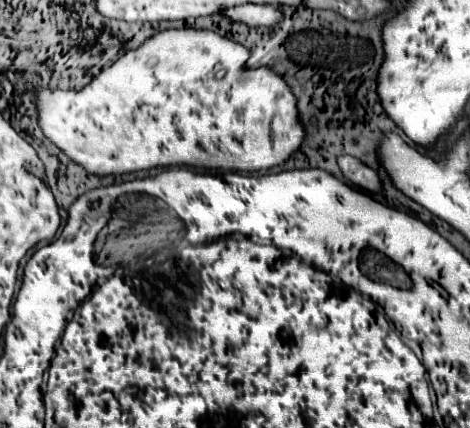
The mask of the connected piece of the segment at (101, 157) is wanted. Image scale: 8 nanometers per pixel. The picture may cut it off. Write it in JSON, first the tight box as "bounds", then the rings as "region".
{"bounds":[34,29,306,177],"region":[[[164,29],[148,37],[138,49],[126,51],[80,91],[40,87],[34,95],[38,125],[62,153],[98,177],[174,165],[248,173],[272,169],[300,149],[306,131],[298,117],[296,95],[286,79],[270,67],[246,69],[248,57],[250,51],[244,45],[216,31]]]}

